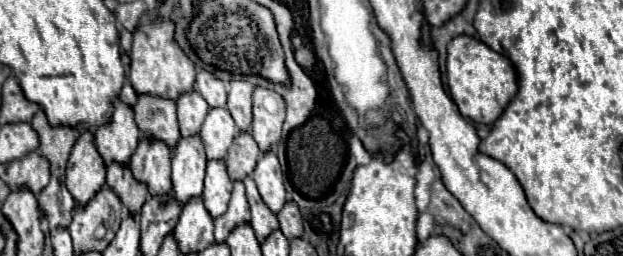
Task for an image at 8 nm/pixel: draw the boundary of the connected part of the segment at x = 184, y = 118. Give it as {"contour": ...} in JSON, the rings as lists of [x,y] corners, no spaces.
{"contour":[[[190,92],[190,94],[182,94],[178,98],[176,106],[178,106],[180,134],[184,138],[198,134],[198,130],[202,128],[202,122],[206,120],[208,110],[210,110],[206,100],[198,92]]]}

